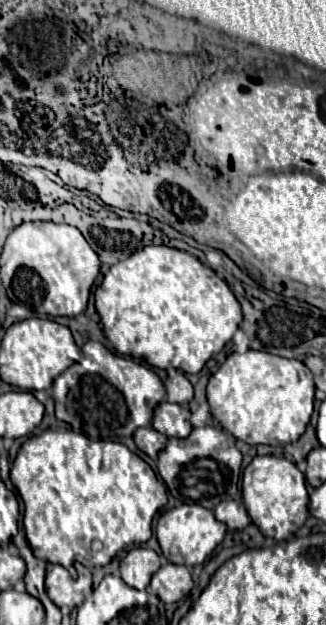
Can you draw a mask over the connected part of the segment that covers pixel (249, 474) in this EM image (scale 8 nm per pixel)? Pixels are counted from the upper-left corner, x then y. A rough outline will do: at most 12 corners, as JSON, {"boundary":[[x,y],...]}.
{"boundary":[[256,456],[242,498],[258,530],[288,540],[308,518],[304,474]]}

